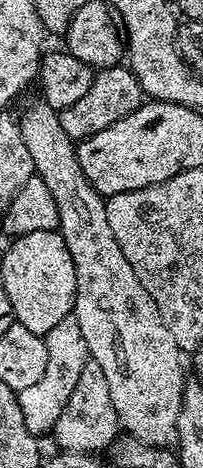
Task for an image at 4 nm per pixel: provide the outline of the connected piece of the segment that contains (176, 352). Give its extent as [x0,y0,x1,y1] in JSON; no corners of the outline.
[19,98,185,448]

